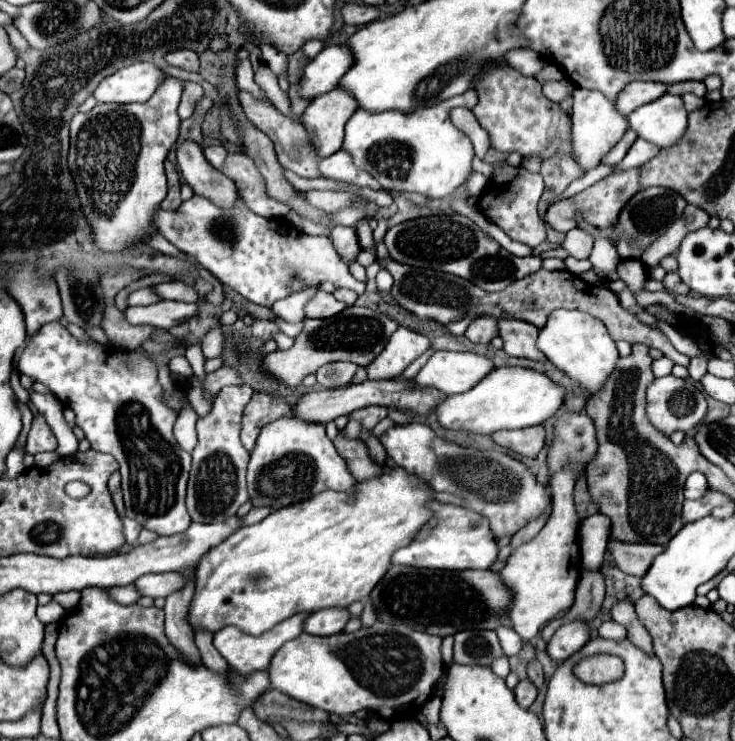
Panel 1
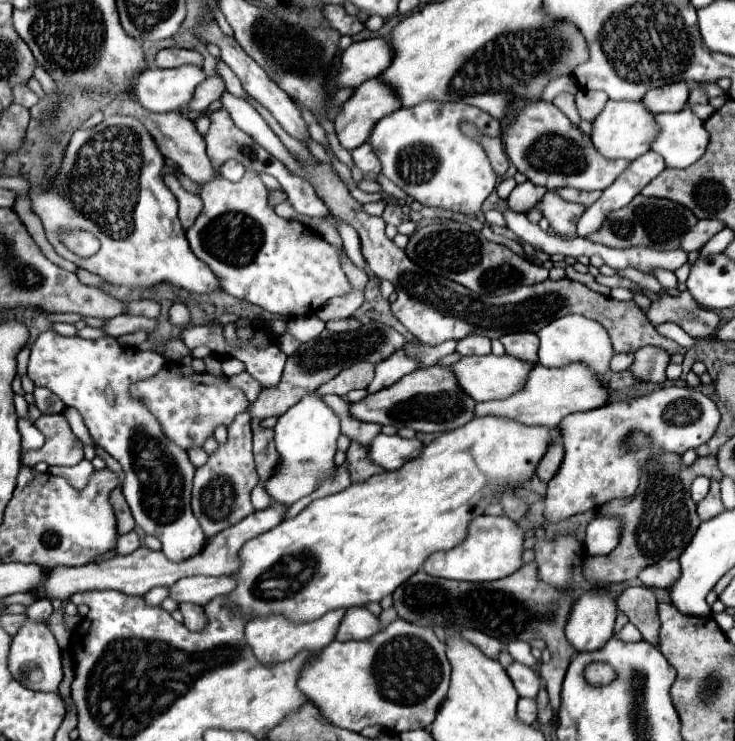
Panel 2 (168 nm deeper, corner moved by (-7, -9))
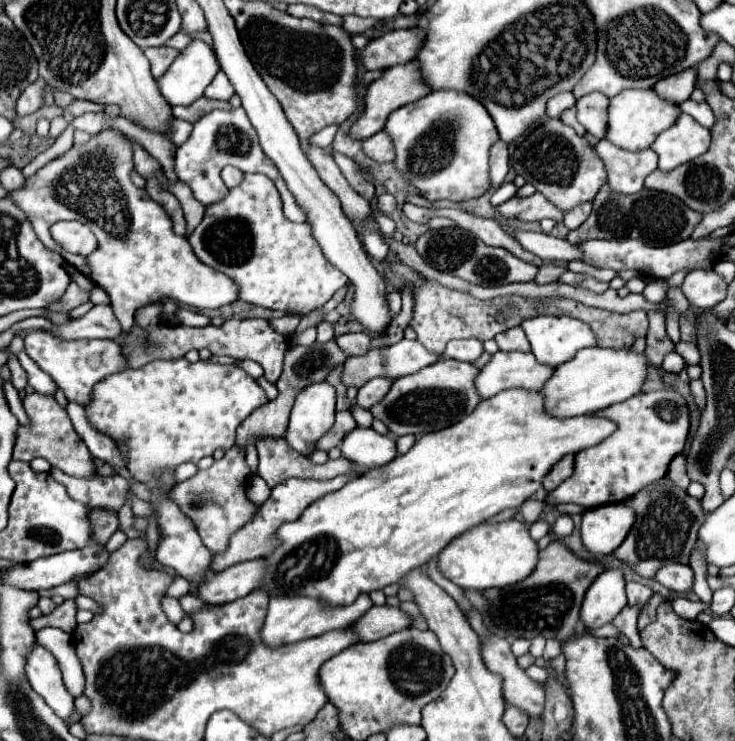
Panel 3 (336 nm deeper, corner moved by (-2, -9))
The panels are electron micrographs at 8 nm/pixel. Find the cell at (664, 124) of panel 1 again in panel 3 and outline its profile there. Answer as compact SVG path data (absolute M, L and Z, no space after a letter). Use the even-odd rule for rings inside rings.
M681 114L677 122L659 134L651 148L659 156L661 170L675 170L677 166L701 156L711 144L711 132L697 124L687 114Z

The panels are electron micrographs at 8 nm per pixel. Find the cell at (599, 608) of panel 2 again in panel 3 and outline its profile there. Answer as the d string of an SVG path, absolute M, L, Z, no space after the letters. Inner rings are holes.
M611 568L595 578L589 586L583 606L581 606L581 622L587 630L595 630L613 618L627 606L625 596L625 576L621 570Z

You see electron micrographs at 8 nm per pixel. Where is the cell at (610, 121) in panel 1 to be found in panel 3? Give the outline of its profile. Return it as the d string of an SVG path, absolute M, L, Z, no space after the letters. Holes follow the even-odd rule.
M623 90L609 104L607 140L625 150L649 148L653 140L679 118L679 114L679 106L673 106L673 102L665 102L665 98L661 98L655 90Z

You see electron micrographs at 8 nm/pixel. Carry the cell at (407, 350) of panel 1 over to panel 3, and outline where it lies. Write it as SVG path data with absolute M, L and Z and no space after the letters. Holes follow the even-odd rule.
M373 378L373 380L369 380L357 392L357 406L365 408L365 410L371 410L389 392L391 384L393 384L393 380L389 380L389 378Z

